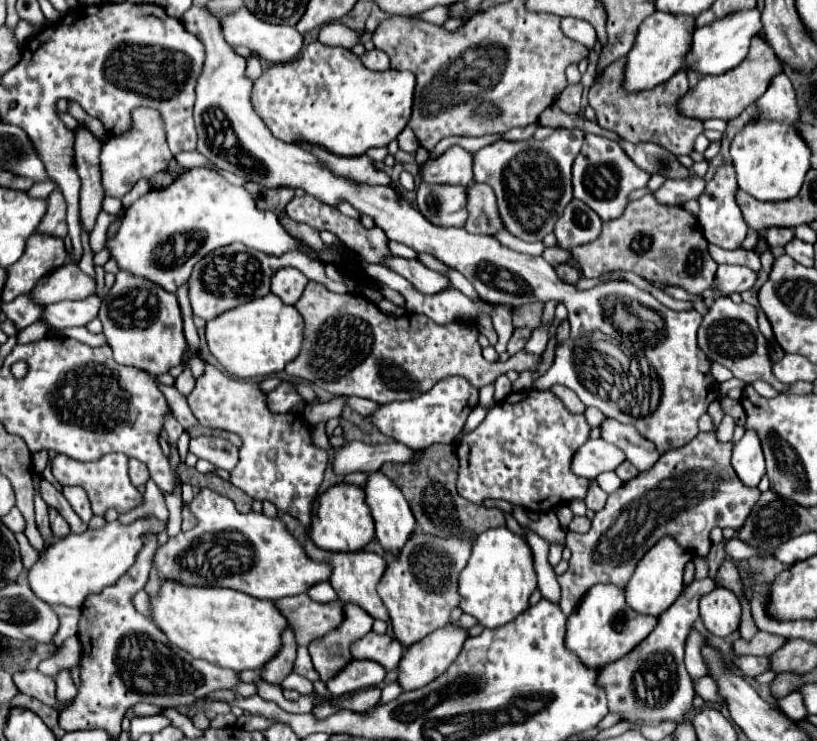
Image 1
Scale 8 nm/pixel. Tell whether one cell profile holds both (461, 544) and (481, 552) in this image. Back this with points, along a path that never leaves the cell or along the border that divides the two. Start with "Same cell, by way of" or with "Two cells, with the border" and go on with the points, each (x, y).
Two cells, with the border (459, 607), (461, 601), (461, 595), (458, 593), (459, 578), (470, 558), (475, 536)

